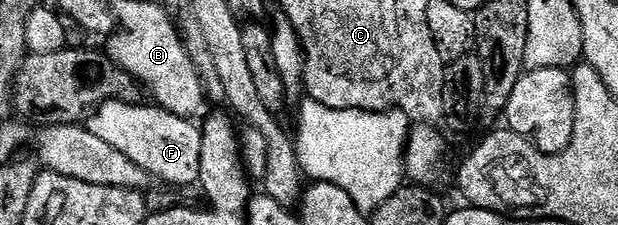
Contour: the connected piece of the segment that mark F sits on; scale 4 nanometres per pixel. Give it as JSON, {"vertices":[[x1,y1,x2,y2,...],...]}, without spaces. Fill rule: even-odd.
{"vertices":[[112,99,99,105,88,116,87,126,91,133,95,133,95,137,107,141,107,145,129,157,154,180,162,179,162,184,173,189,197,183,200,180,202,128,193,119,184,119,162,107,145,106,144,102,124,103]]}

